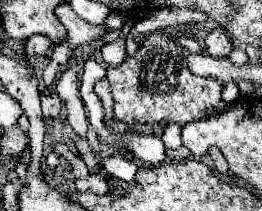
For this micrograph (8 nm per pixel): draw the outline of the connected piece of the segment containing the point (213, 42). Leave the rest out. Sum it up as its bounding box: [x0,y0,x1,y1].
[204,28,234,58]

